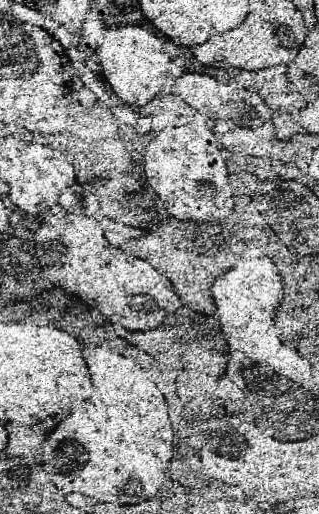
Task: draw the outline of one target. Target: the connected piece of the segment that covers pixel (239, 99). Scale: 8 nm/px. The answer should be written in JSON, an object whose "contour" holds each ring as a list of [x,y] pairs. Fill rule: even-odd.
{"contour":[[[184,72],[175,80],[174,87],[189,113],[191,113],[191,106],[193,105],[197,110],[205,113],[213,123],[215,123],[215,111],[226,113],[234,127],[252,127],[252,125],[266,123],[270,119],[268,107],[264,105],[262,97],[252,89],[236,89],[236,87],[231,87],[211,76]]]}

